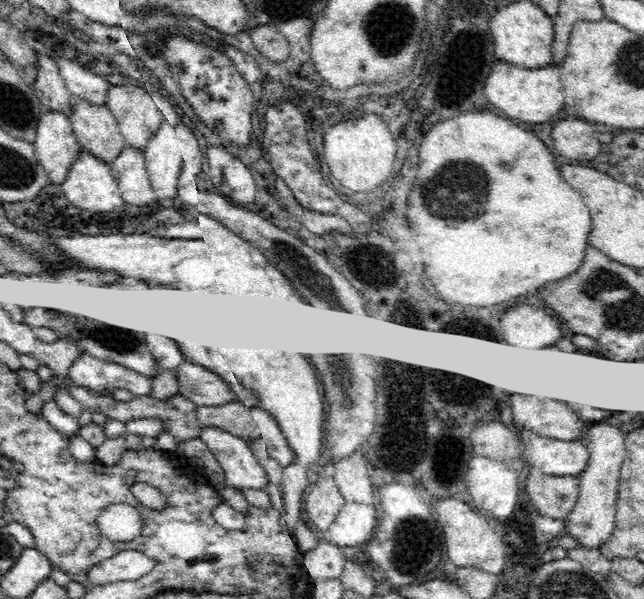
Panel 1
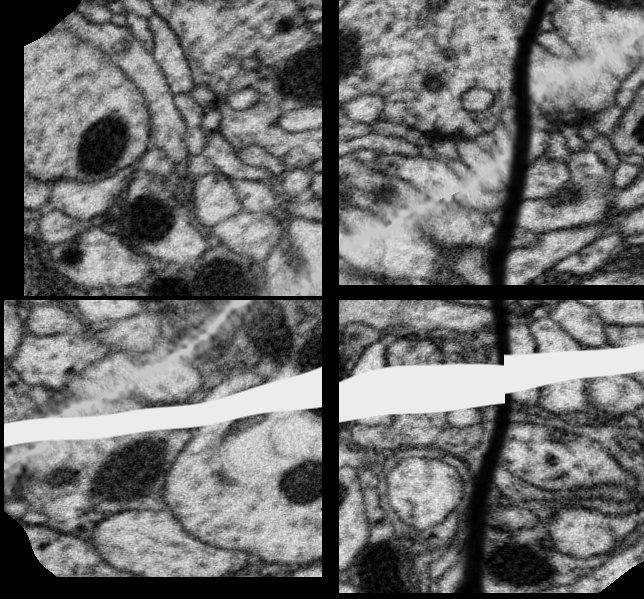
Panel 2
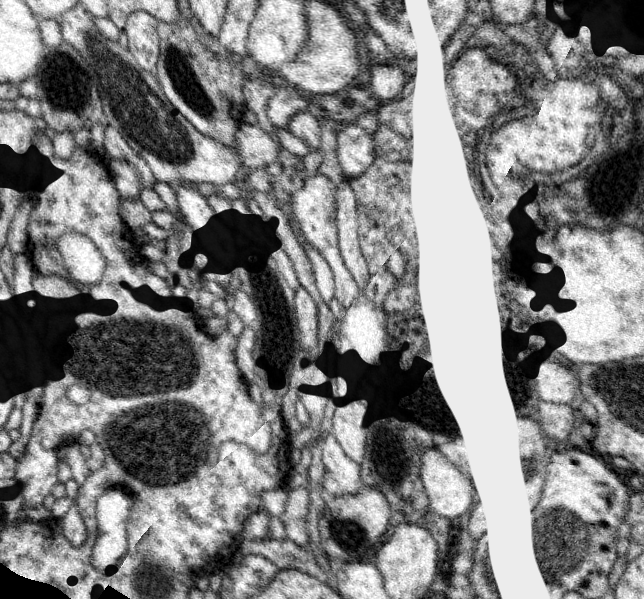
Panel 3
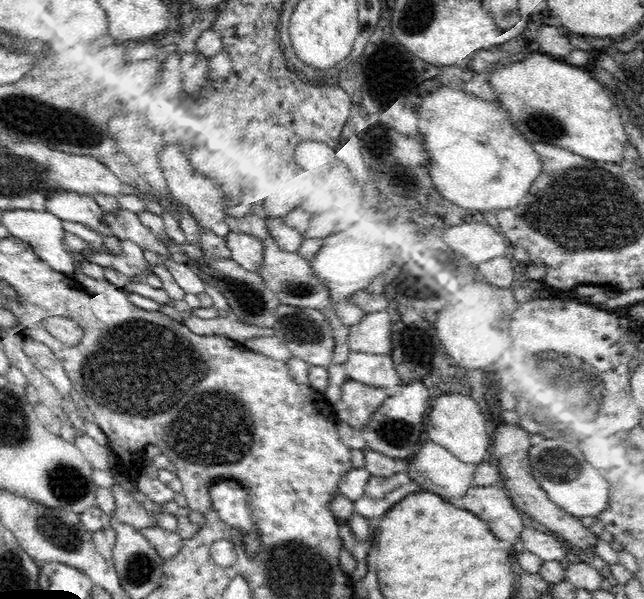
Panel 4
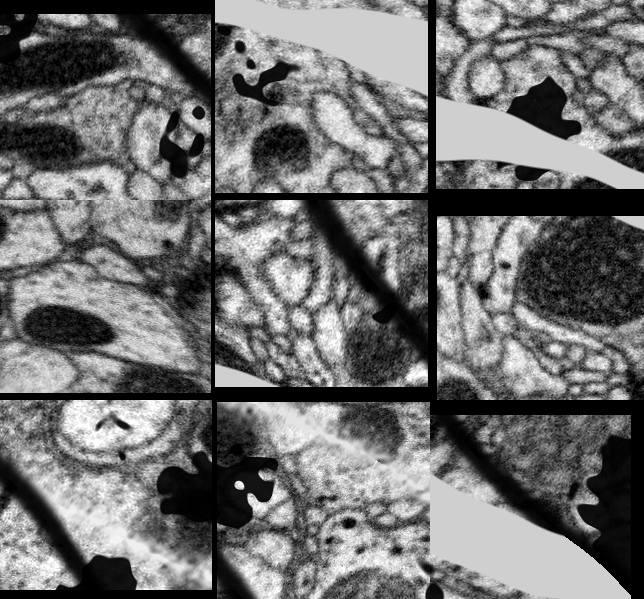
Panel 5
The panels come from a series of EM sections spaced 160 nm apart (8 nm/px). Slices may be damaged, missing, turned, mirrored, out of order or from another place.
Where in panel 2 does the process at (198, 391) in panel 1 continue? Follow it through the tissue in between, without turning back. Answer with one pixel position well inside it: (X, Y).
(451, 225)

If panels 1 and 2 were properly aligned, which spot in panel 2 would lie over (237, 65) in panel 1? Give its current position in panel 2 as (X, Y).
(517, 473)

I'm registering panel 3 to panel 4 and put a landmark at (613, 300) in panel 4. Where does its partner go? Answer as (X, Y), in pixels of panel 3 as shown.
(643, 483)

